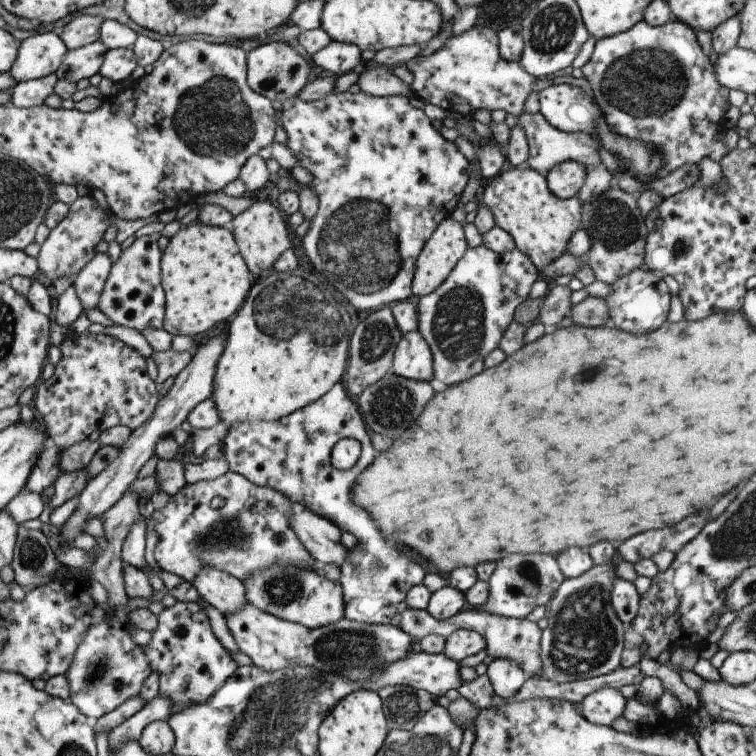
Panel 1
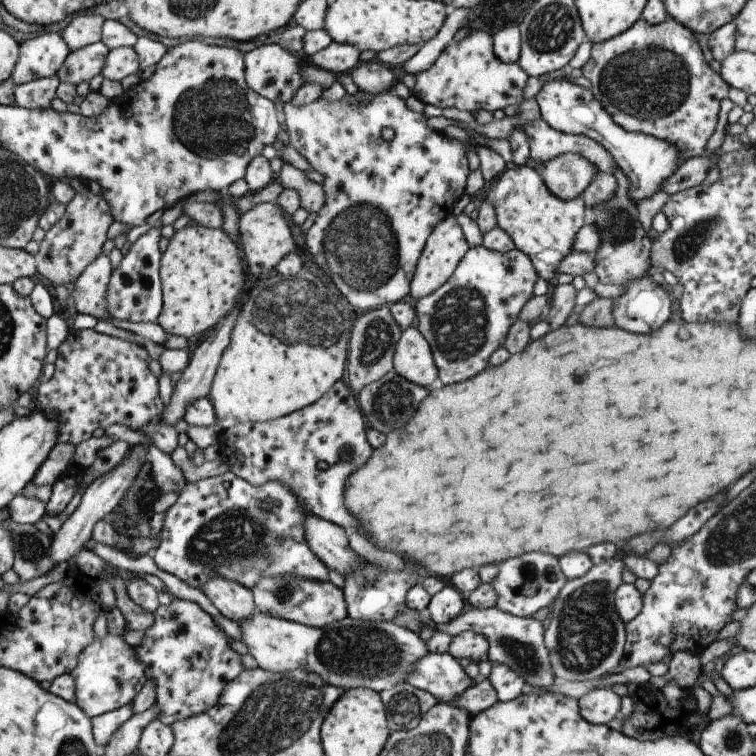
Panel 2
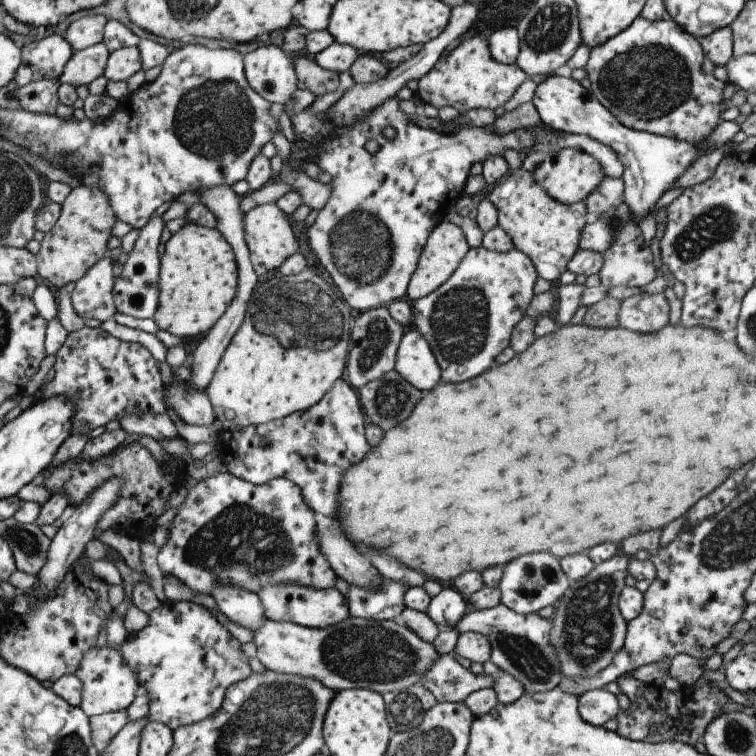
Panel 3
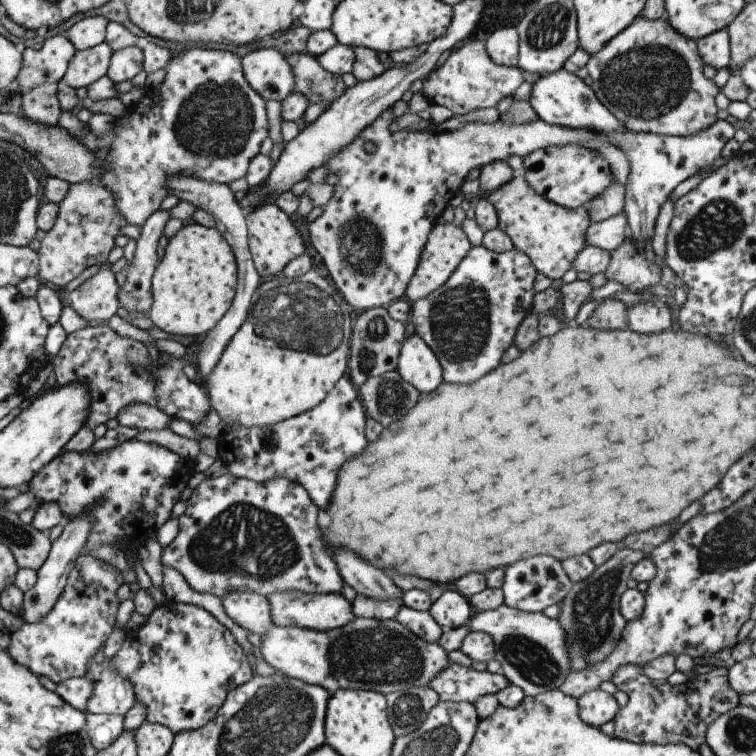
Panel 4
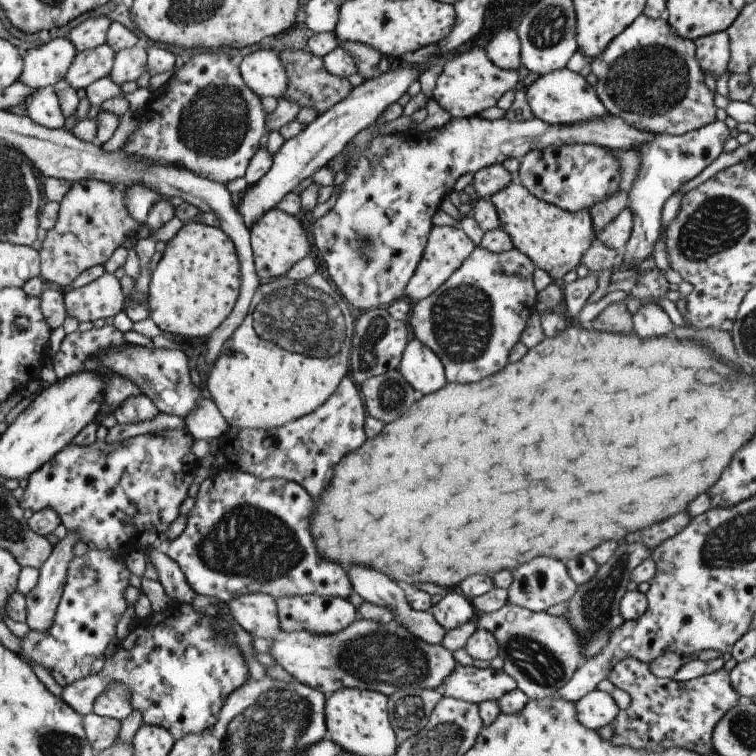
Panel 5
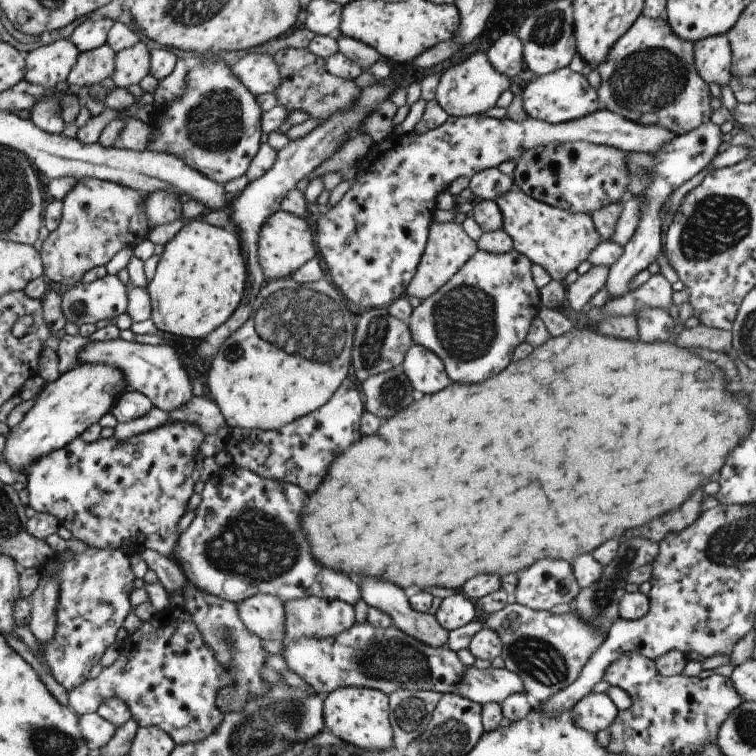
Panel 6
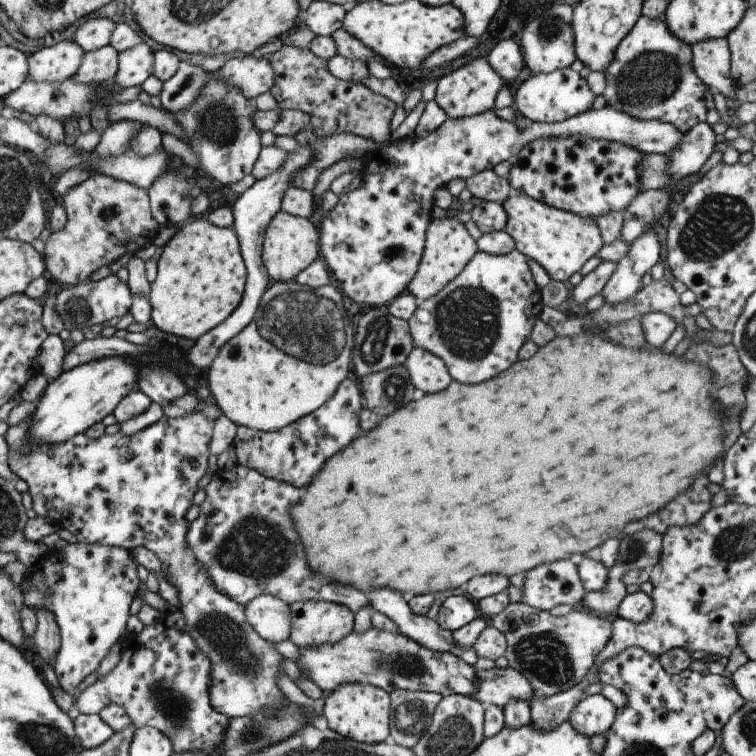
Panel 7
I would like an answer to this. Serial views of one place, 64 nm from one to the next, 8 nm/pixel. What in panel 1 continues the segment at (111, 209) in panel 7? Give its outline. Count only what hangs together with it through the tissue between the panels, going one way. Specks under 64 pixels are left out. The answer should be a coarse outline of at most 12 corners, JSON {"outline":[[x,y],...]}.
{"outline":[[89,194],[50,230],[36,257],[51,282],[75,276],[109,224]]}

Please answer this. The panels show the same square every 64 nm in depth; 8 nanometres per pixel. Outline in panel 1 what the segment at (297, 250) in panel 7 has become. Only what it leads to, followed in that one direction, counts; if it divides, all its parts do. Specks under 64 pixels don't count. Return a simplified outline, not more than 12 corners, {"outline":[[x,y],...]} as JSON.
{"outline":[[265,200],[228,228],[255,279],[291,248],[287,224]]}

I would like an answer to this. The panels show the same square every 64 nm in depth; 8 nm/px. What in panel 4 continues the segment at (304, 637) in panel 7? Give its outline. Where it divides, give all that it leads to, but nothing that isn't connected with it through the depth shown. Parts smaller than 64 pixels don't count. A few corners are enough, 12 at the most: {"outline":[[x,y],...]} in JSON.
{"outline":[[340,593],[265,596],[274,626],[333,630],[354,617]]}

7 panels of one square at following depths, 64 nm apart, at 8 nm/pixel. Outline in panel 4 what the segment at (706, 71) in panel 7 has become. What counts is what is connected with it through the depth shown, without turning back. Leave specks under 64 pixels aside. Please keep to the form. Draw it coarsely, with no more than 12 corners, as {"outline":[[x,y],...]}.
{"outline":[[725,29],[698,38],[703,65],[728,68],[730,46]]}

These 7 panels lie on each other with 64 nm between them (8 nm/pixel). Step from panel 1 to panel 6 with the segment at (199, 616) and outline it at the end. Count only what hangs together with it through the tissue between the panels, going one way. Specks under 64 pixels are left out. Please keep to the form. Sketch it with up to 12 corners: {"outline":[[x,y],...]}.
{"outline":[[169,605],[67,693],[119,698],[174,745],[211,735],[234,684],[185,608]]}

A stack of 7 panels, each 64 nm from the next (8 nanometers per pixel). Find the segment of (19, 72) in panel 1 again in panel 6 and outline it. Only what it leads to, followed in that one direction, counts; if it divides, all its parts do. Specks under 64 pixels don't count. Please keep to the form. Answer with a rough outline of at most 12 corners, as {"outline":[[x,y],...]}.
{"outline":[[57,39],[25,56],[23,80],[63,83],[79,52]]}

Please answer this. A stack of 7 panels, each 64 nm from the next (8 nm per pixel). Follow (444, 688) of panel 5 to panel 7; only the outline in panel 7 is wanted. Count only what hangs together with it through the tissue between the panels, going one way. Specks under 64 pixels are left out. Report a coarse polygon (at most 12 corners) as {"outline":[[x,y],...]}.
{"outline":[[510,667],[475,671],[472,699],[502,708],[532,698],[528,679]]}

